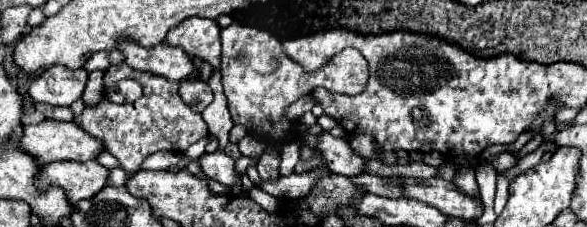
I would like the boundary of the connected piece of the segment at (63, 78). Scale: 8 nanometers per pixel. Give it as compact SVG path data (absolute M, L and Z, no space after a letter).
M53 65L45 69L29 85L29 95L35 103L49 103L69 107L75 99L83 95L87 73L83 69L69 69L63 65Z

